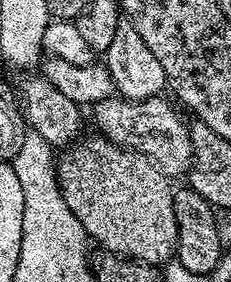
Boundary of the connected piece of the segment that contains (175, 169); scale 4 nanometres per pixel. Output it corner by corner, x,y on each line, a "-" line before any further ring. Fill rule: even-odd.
122,97
102,99
93,104
95,123
100,132
106,135
110,143
126,147
129,151
150,159
164,175
176,177
186,176
191,170
195,158
191,144
191,129
188,120
183,120
169,104
166,98
156,97
134,103

